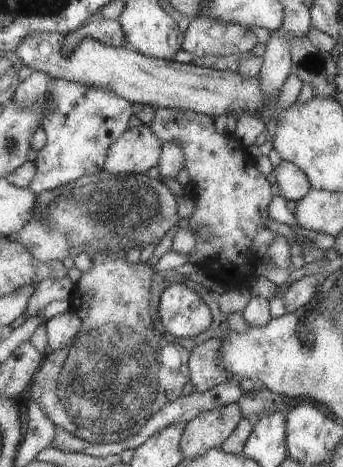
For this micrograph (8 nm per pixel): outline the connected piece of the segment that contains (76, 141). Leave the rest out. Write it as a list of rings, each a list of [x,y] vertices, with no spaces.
[[[53,78],[51,90],[46,95],[49,104],[41,124],[46,132],[46,142],[37,151],[34,160],[36,173],[28,186],[36,195],[74,183],[82,176],[99,174],[105,168],[107,152],[115,140],[125,134],[129,116],[133,114],[131,102],[115,92],[108,93],[105,88],[79,84],[73,80]]]

